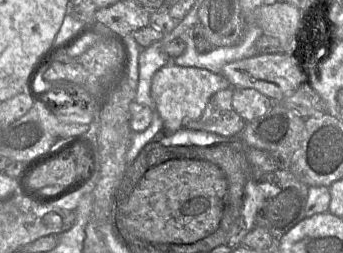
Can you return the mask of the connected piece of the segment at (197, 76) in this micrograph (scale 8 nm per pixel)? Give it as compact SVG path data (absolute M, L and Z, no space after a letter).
M172 61L154 74L151 82L151 97L164 127L170 131L177 131L190 121L198 120L210 98L216 92L228 87L230 87L229 82L221 74L215 74L206 69L177 66Z

